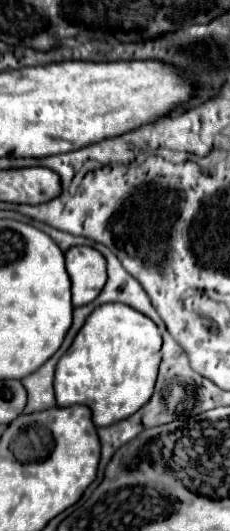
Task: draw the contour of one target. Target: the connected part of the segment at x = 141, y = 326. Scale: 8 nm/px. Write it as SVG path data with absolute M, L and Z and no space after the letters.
M103 304L95 308L77 332L71 348L61 356L55 368L55 400L57 406L85 404L93 412L95 426L109 426L135 414L153 394L157 368L161 362L161 334L147 316L125 304Z

